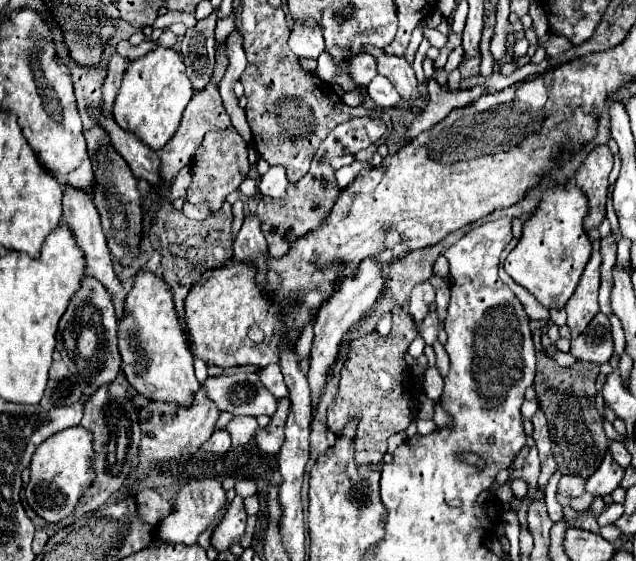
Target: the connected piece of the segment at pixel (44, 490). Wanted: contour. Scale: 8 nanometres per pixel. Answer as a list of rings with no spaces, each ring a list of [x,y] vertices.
[[[76,425],[48,437],[44,443],[40,443],[40,447],[36,447],[30,463],[30,485],[26,487],[28,505],[46,523],[60,523],[70,515],[74,515],[74,509],[84,489],[92,485],[94,475],[92,459],[94,459],[94,443],[90,429]]]

